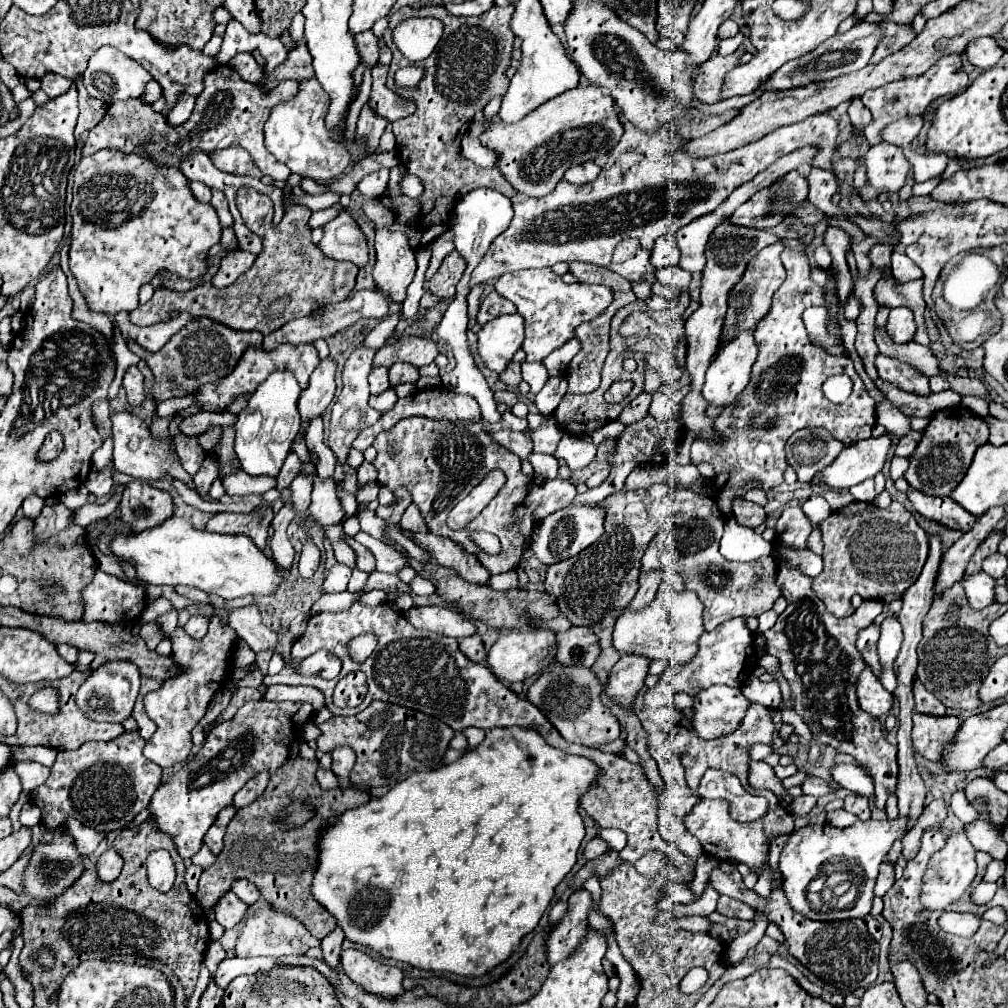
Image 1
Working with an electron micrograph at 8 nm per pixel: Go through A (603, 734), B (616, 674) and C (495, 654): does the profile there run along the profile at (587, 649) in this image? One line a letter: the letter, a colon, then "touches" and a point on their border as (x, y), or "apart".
A: touches (573, 664)
B: apart
C: touches (555, 648)

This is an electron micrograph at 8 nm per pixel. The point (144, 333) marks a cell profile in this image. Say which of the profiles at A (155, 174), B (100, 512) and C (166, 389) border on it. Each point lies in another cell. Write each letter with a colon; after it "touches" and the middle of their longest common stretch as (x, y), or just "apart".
A: touches (120, 311)
B: apart
C: touches (163, 344)

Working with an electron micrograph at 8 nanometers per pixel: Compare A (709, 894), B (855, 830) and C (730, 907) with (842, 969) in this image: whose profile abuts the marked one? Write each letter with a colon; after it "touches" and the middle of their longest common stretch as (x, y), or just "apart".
A: touches (715, 889)
B: touches (811, 918)
C: touches (741, 901)

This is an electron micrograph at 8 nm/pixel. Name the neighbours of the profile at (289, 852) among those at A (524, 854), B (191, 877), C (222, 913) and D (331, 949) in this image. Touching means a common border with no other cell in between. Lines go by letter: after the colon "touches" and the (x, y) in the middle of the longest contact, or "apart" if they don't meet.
A: touches (317, 856)
B: touches (197, 882)
C: touches (220, 898)
D: touches (329, 932)

